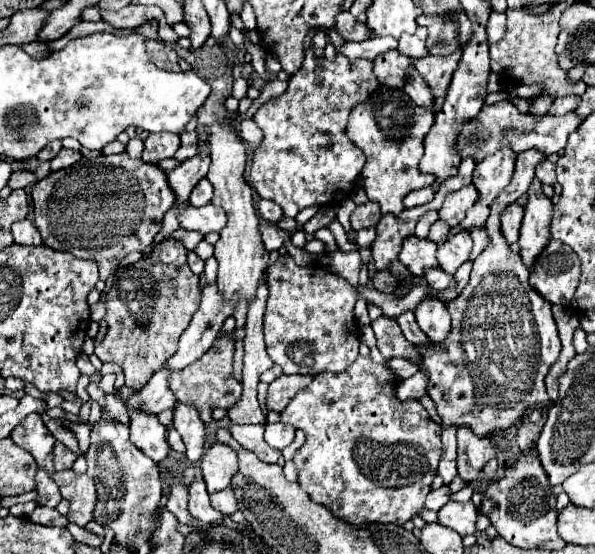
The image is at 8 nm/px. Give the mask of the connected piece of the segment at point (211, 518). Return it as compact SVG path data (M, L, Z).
M194 479L188 487L188 511L192 517L200 519L202 523L210 525L220 525L222 515L210 505L208 493L206 493L206 483L204 479Z

